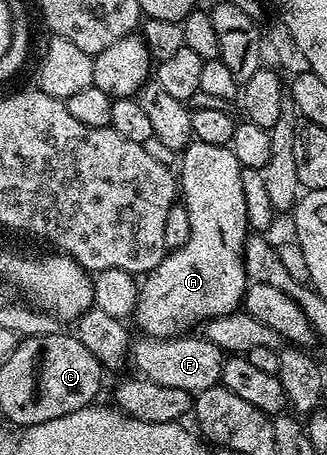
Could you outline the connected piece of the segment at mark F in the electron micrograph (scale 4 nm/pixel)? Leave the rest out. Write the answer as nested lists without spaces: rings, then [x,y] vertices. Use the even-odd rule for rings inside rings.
[[[195,334],[174,338],[141,337],[130,348],[130,362],[148,381],[170,388],[182,388],[191,394],[219,385],[224,352],[212,341]]]

